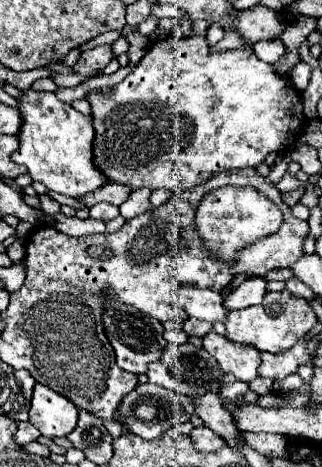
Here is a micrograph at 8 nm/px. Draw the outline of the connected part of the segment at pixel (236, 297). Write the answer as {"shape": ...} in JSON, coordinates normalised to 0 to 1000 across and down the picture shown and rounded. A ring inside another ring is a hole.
{"shape":[[[767,597],[755,602],[730,623],[717,623],[699,645],[693,657],[705,666],[730,666],[730,662],[761,662],[780,653],[804,653],[817,645],[823,632],[823,597]]]}

